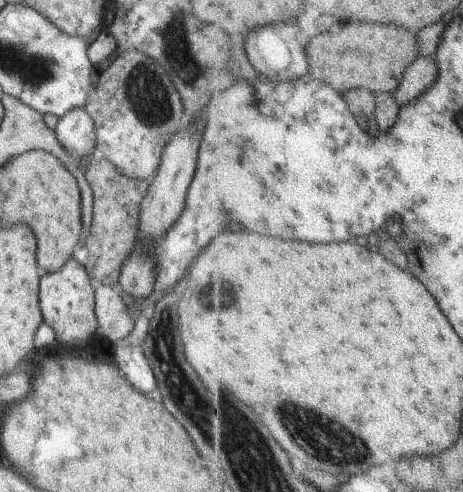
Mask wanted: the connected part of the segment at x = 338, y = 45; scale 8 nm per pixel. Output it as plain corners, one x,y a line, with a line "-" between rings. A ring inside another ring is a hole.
338,22
335,27
310,35
305,46
310,60
310,76
328,82
338,93
346,90
369,90
394,94
402,86
407,69
416,60
418,46
414,32
404,27

